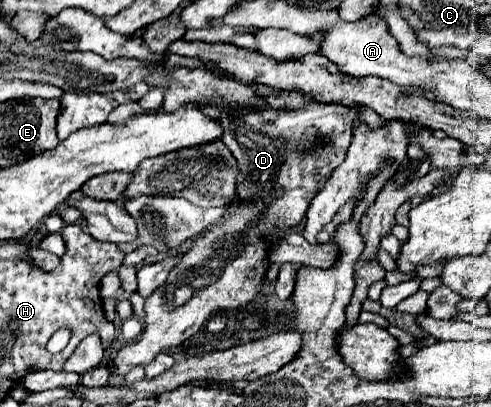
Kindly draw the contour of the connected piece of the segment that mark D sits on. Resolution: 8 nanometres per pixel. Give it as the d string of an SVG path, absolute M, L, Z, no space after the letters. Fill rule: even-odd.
M155 70L155 74L147 78L147 82L151 86L167 88L167 98L163 106L163 110L167 112L175 112L179 110L179 106L189 106L199 100L201 102L199 110L211 120L217 120L217 124L223 128L221 140L235 154L241 174L239 174L237 200L235 200L235 206L227 212L227 218L215 224L213 228L209 228L207 232L199 234L193 240L187 252L187 258L183 258L183 262L177 266L177 268L187 268L187 272L181 274L179 270L173 270L165 286L157 288L151 296L145 298L145 328L139 340L123 344L119 348L113 362L117 376L127 376L127 372L133 366L149 364L157 358L157 354L181 346L185 340L197 334L211 316L225 310L245 308L261 292L261 282L267 270L267 262L263 254L263 242L259 242L259 238L267 238L267 234L279 236L283 230L293 228L297 222L301 222L303 214L307 212L319 188L325 186L331 172L345 160L345 154L353 136L351 114L355 114L355 110L343 104L315 102L299 110L273 110L265 106L265 100L257 96L251 86L231 80L231 78L211 78L211 74L207 74L205 70L175 70L175 74L171 74L171 82L163 82L163 78L159 78L159 70ZM233 106L243 106L243 110L247 112L237 112ZM251 266L259 266L259 274L247 274Z

